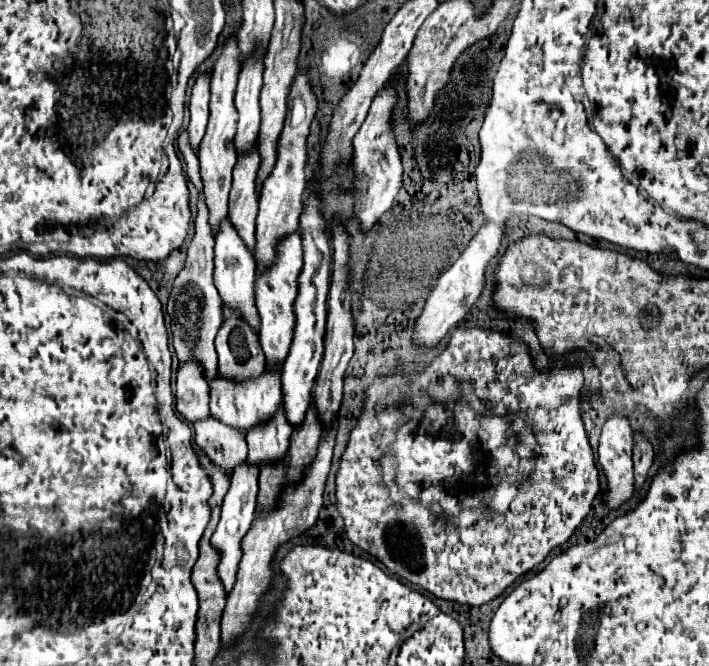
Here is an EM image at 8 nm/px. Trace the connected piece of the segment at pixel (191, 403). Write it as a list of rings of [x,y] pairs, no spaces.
[[[186,360],[178,368],[176,378],[176,410],[190,422],[206,418],[208,412],[208,382],[198,360]]]

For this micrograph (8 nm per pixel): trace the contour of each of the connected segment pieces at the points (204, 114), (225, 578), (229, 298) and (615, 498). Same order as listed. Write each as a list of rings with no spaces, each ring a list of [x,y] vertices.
[[[202,72],[196,76],[190,96],[190,140],[192,148],[198,150],[198,144],[204,136],[206,122],[208,122],[208,102],[210,102],[210,72]]]
[[[248,462],[238,464],[234,468],[234,474],[230,478],[230,490],[228,490],[224,504],[222,504],[220,522],[218,522],[218,528],[212,534],[212,546],[222,554],[222,562],[218,566],[218,576],[224,582],[226,592],[232,590],[234,580],[236,580],[236,570],[238,570],[238,562],[240,562],[240,540],[248,532],[250,522],[254,520],[256,496],[258,496],[258,472],[260,470],[252,468],[252,464],[248,464]]]
[[[228,218],[220,220],[220,232],[216,232],[216,246],[214,246],[214,282],[226,306],[236,308],[248,320],[248,324],[258,330],[260,318],[254,306],[254,280],[256,280],[256,262],[252,260],[252,252],[246,248],[244,240],[236,236],[236,228],[228,224]]]
[[[612,414],[600,434],[598,464],[608,478],[608,494],[604,502],[614,510],[632,496],[634,472],[632,472],[632,428],[628,414]]]

